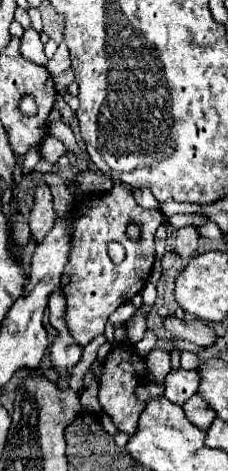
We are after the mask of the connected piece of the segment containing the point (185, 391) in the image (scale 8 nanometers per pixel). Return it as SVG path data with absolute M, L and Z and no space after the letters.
M179 368L171 371L164 379L164 398L182 406L188 398L196 394L200 376L195 370Z

